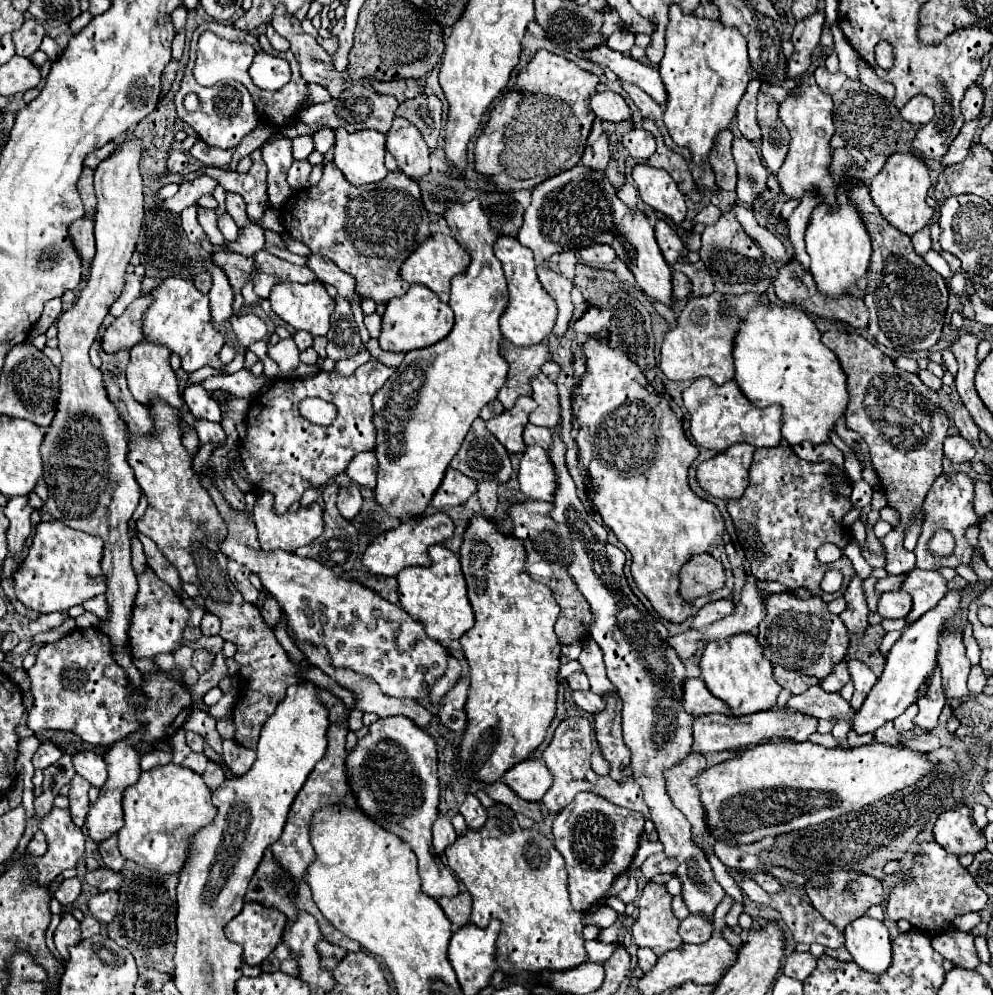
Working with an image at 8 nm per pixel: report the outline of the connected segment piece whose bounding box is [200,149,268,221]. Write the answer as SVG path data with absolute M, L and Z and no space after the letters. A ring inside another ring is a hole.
M260 149L252 151L252 169L248 173L226 171L218 167L202 167L200 171L212 179L216 179L226 191L240 193L246 201L246 211L252 221L260 221L264 211L268 209L268 193L266 193L266 165L262 161Z

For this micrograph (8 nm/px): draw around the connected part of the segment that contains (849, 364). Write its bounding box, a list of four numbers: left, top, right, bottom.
[822,331,948,575]

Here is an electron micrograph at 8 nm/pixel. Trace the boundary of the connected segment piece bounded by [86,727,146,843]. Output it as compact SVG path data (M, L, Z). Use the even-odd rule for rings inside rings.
M140 727L136 729L136 733L130 733L126 739L120 739L116 743L112 743L112 747L108 747L106 755L104 755L104 761L108 765L108 779L104 783L104 787L100 789L100 797L94 805L90 805L90 811L86 815L86 827L88 827L88 833L90 837L98 843L102 839L108 839L110 835L114 835L120 827L122 827L122 821L124 821L124 811L122 811L122 797L124 797L124 791L134 785L142 773L140 769L140 751L138 751L138 743L142 741L146 729Z

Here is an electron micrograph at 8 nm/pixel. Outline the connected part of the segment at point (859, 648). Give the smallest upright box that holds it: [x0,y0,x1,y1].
[848,625,886,675]

